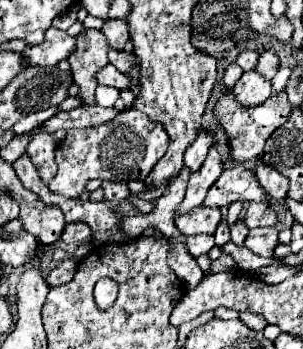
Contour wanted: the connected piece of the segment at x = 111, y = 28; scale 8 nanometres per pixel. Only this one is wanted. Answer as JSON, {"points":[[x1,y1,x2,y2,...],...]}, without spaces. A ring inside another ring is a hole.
{"points":[[107,19,105,25,101,27,101,33,107,37,113,49,123,49,125,41,129,39,129,27,127,21,123,19]]}

